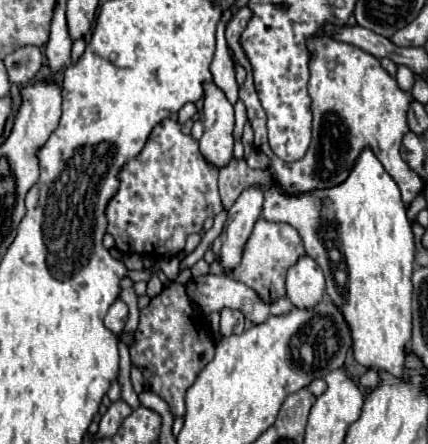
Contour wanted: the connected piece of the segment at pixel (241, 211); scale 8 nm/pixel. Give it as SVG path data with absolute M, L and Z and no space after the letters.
M251 187L241 193L235 205L227 211L227 221L221 235L213 241L213 253L221 261L227 273L233 273L239 267L243 257L243 247L251 235L255 221L261 215L263 193L257 187Z

